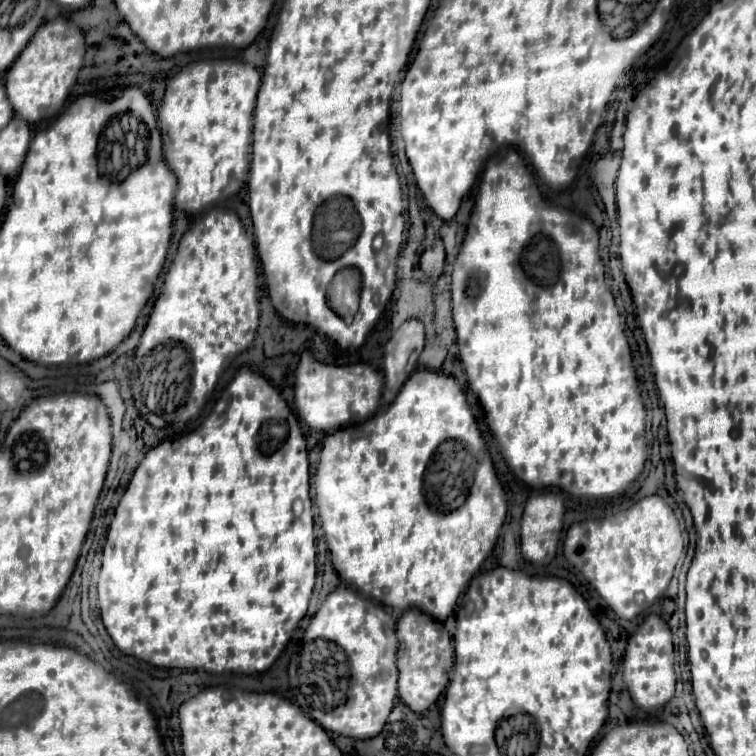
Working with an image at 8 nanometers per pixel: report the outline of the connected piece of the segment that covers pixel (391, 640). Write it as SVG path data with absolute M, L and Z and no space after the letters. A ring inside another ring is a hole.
M340 585L310 619L304 639L308 643L294 653L288 671L296 703L326 731L358 739L378 735L398 699L396 621L392 615L376 601ZM332 641L340 647L338 651Z

